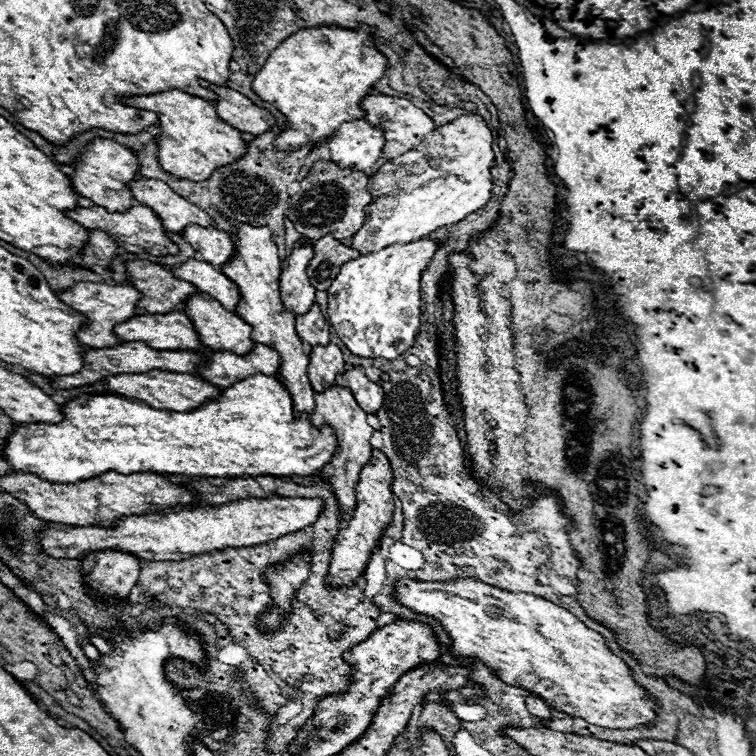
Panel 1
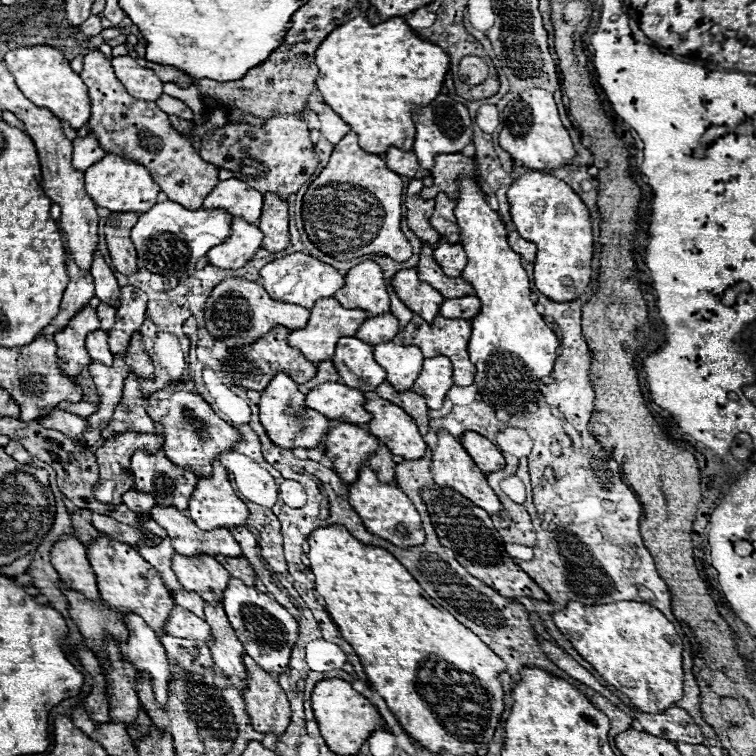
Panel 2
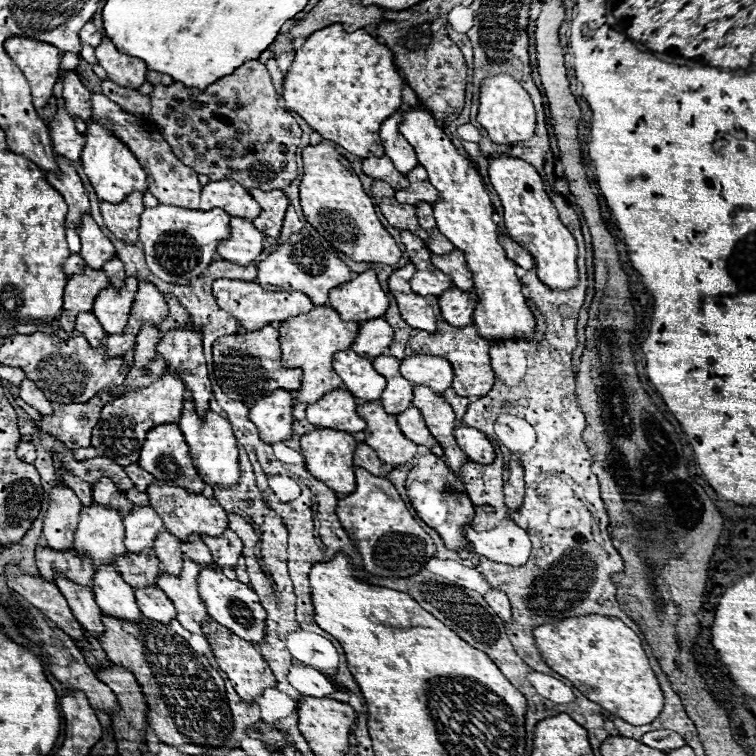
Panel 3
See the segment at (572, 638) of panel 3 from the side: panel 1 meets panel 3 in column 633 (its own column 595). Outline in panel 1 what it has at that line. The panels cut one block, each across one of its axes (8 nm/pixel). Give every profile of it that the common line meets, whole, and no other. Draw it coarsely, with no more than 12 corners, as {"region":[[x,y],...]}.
{"region":[[476,578],[396,582],[454,656],[604,728],[658,704],[602,634]]}

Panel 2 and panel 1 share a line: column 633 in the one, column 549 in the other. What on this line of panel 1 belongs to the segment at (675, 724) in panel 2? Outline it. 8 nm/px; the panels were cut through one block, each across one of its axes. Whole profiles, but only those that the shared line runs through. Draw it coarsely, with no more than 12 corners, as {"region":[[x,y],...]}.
{"region":[[528,696],[528,712],[538,718],[550,718],[550,708],[538,696]]}

